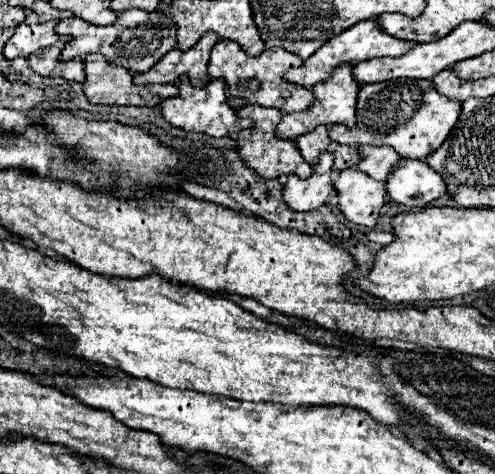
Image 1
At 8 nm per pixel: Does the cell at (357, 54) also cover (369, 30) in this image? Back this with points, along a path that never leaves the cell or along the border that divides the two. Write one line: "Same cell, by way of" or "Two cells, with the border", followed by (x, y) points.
Same cell, by way of (365, 41)

